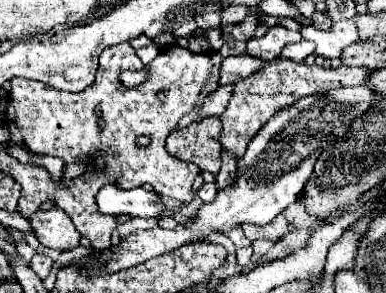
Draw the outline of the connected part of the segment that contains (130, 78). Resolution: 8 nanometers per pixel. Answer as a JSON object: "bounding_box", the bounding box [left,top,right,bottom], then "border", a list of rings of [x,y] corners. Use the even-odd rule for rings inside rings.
{"bounding_box":[120,70,148,88],"border":[[[146,70],[141,71],[124,71],[120,74],[120,81],[127,88],[132,88],[140,82],[144,82],[144,78],[147,78],[148,73]]]}

